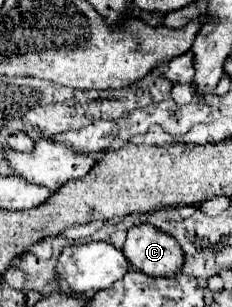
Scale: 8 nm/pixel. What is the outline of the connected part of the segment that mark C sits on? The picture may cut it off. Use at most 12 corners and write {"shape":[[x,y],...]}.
{"shape":[[152,224],[132,226],[122,252],[146,276],[184,264],[178,242]]}

